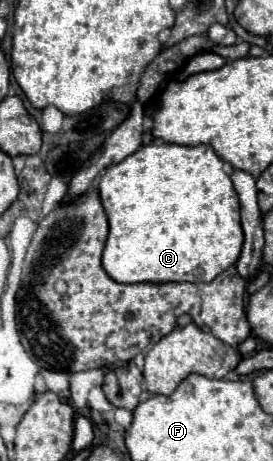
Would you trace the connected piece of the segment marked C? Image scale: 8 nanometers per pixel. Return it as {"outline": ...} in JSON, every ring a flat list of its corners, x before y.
{"outline":[[152,142,103,172,98,192,109,224,102,266,116,282,212,282,240,256,244,234,240,228,238,194,212,146]]}

